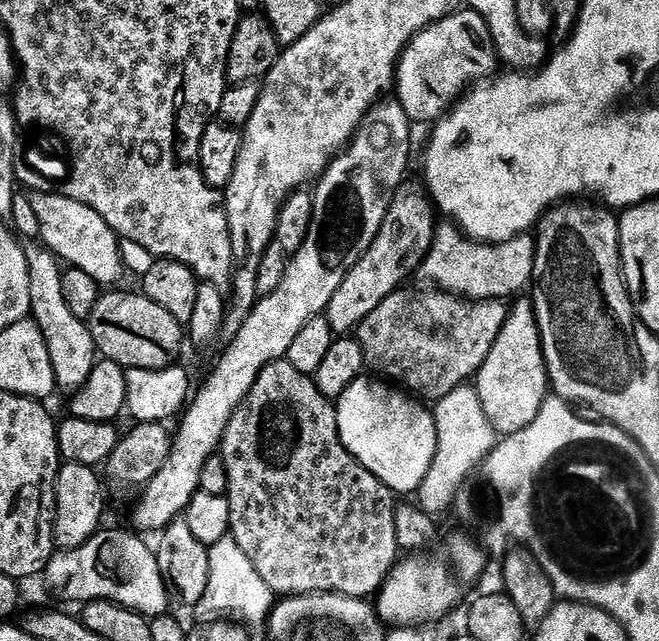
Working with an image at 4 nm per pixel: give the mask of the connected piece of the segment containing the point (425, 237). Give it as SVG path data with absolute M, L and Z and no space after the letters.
M402 192L391 197L388 213L376 237L360 261L348 271L342 286L334 290L334 298L330 298L326 315L333 333L348 334L358 328L390 293L407 281L404 279L415 268L417 271L423 265L424 257L432 249L432 237L437 229L437 225L432 224L433 201L420 192Z

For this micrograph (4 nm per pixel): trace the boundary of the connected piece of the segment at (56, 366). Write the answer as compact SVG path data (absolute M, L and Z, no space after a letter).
M28 246L24 249L30 274L30 306L32 307L30 316L44 335L46 350L49 351L52 370L56 375L57 389L75 390L83 384L92 367L96 365L98 359L96 343L92 340L87 323L76 316L70 310L66 298L62 298L62 268L57 257L48 248L37 247Z

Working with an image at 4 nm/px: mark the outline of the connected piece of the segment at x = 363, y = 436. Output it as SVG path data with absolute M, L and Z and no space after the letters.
M361 376L346 387L336 401L340 441L359 463L378 478L383 487L398 494L415 493L430 470L437 450L437 428L433 413L409 393L376 379Z

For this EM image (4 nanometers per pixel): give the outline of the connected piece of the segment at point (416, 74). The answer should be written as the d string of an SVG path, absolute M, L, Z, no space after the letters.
M461 10L422 29L404 47L396 70L394 92L400 95L398 103L406 110L409 120L431 125L465 95L471 80L480 82L483 76L491 77L496 64L498 57L486 22L477 12Z

